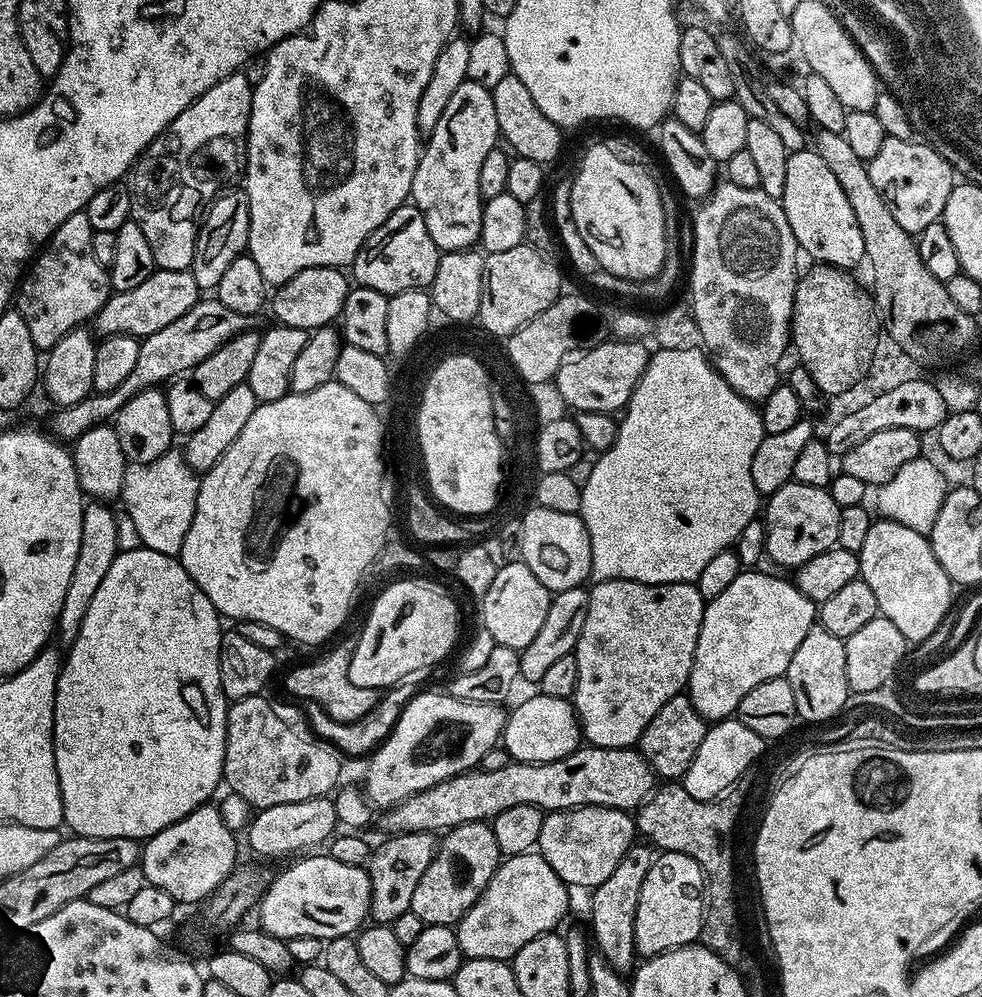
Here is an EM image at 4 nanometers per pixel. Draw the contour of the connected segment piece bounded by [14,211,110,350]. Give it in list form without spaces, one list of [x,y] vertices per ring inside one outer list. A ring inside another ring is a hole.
[[[87,211],[66,218],[66,222],[54,230],[42,251],[31,261],[18,285],[14,304],[22,318],[26,318],[26,327],[37,349],[53,348],[58,338],[72,328],[79,328],[95,318],[108,300],[110,272],[98,262],[98,258],[94,258],[92,233]]]

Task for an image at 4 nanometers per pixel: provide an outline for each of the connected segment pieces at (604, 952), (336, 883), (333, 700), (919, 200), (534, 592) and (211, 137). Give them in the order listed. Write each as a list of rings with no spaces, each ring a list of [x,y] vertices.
[[[633,843],[632,848],[626,850],[626,854],[622,854],[622,862],[618,862],[614,874],[610,874],[610,878],[606,878],[602,886],[591,889],[590,892],[592,896],[591,939],[595,947],[596,944],[600,947],[597,949],[599,955],[604,957],[604,961],[621,974],[631,973],[638,960],[634,942],[634,918],[638,910],[638,894],[642,894],[642,882],[646,874],[650,874],[653,859],[653,849],[647,843]]]
[[[316,854],[292,862],[297,864],[278,873],[276,881],[265,887],[258,901],[259,927],[287,941],[309,936],[327,942],[359,933],[372,910],[367,867],[346,866],[343,862],[334,862],[334,858],[326,854],[312,855]]]
[[[352,634],[343,636],[341,635],[331,645],[333,648],[325,656],[320,656],[309,664],[300,664],[297,668],[290,669],[288,677],[284,680],[284,688],[290,695],[297,696],[297,701],[318,702],[318,706],[322,706],[322,710],[326,710],[330,718],[342,722],[354,722],[370,714],[370,710],[374,710],[374,706],[380,701],[381,693],[375,688],[354,686],[354,682],[350,682],[350,658],[354,654],[356,636]]]
[[[885,135],[878,154],[867,165],[874,190],[882,194],[882,202],[886,202],[902,230],[918,234],[943,217],[946,198],[950,198],[954,187],[954,171],[931,144],[916,138],[903,140]]]
[[[523,560],[498,568],[494,582],[484,597],[478,600],[480,606],[479,623],[490,630],[490,638],[502,646],[510,646],[517,650],[530,646],[538,630],[542,630],[542,622],[546,622],[546,613],[550,611],[553,593],[549,592],[538,578],[534,578],[534,570],[526,566]]]
[[[243,71],[230,74],[230,78],[222,78],[218,86],[210,86],[206,94],[202,94],[144,151],[144,155],[136,161],[130,176],[132,190],[131,219],[142,226],[142,234],[146,234],[146,242],[150,242],[150,251],[154,254],[157,269],[189,271],[196,253],[196,233],[198,217],[208,205],[229,187],[231,180],[239,181],[248,162],[248,123],[250,122],[250,106],[252,105],[253,81],[244,77]]]

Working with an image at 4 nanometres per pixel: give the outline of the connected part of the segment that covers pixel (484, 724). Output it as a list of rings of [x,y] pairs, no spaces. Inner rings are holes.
[[[444,690],[440,692],[417,691],[412,701],[402,710],[392,733],[384,739],[384,743],[375,752],[371,753],[367,761],[369,764],[364,772],[362,791],[367,796],[368,803],[377,809],[387,810],[396,804],[401,804],[415,792],[430,790],[430,786],[449,780],[451,776],[460,776],[464,772],[473,771],[484,761],[486,754],[501,743],[505,719],[505,709],[499,704],[462,702],[458,698],[449,696]]]

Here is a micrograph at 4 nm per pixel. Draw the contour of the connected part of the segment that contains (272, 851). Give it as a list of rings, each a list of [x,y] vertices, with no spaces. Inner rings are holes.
[[[328,796],[310,798],[306,802],[282,802],[282,806],[261,808],[255,815],[248,828],[248,844],[254,855],[265,856],[268,860],[307,853],[315,849],[312,848],[315,844],[323,845],[338,828],[334,806]]]

